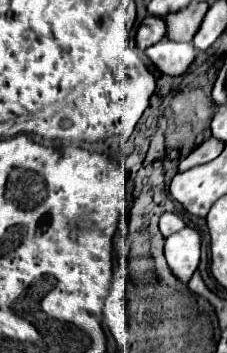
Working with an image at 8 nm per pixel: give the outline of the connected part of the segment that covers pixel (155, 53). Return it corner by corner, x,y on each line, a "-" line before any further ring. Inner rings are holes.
164,37
156,45
148,47
146,55
162,75
180,77
194,61
196,49
192,43
174,43
168,37

